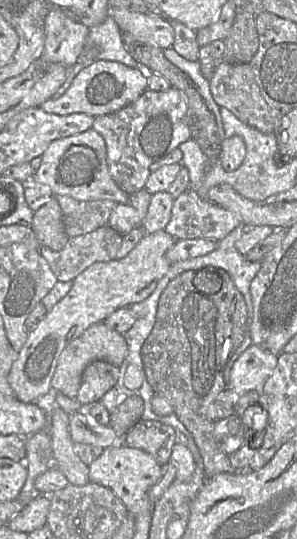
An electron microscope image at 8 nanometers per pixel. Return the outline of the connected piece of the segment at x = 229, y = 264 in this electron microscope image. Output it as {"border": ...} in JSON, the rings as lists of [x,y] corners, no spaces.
{"border":[[[240,223],[237,228],[221,239],[218,242],[218,247],[214,251],[203,256],[172,264],[169,273],[172,277],[167,283],[188,270],[200,270],[207,266],[221,268],[231,276],[237,289],[244,297],[249,321],[252,322],[253,305],[250,284],[260,270],[261,262],[251,262],[237,251],[235,243],[241,237],[243,226]]]}

